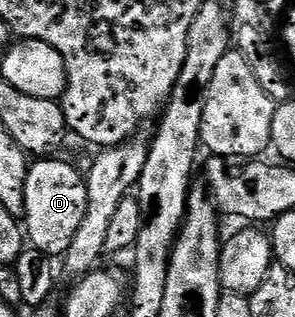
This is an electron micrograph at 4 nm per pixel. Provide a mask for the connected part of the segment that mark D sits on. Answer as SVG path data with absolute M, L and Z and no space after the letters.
M56 158L37 159L26 178L24 228L31 247L53 258L63 257L86 214L85 177L70 164Z

